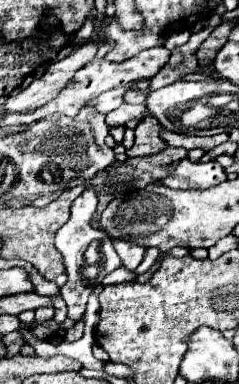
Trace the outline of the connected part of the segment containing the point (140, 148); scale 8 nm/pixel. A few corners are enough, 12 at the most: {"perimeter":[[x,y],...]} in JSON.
{"perimeter":[[154,116],[136,126],[130,158],[156,154],[166,148],[158,136],[160,124]]}

